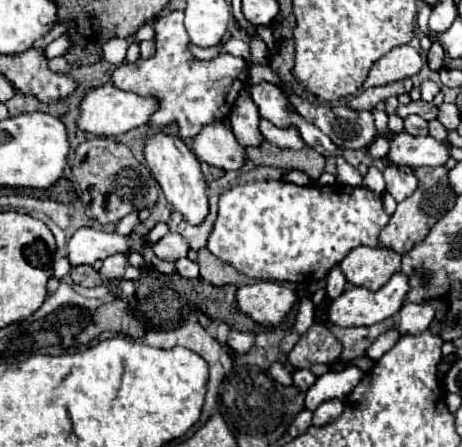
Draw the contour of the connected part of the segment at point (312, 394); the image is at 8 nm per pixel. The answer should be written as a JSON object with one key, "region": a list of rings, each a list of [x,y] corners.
{"region":[[[347,367],[343,373],[329,371],[329,373],[317,377],[315,385],[307,391],[305,407],[309,411],[315,411],[323,401],[345,399],[355,389],[355,385],[363,379],[363,375],[365,373],[359,367]]]}

